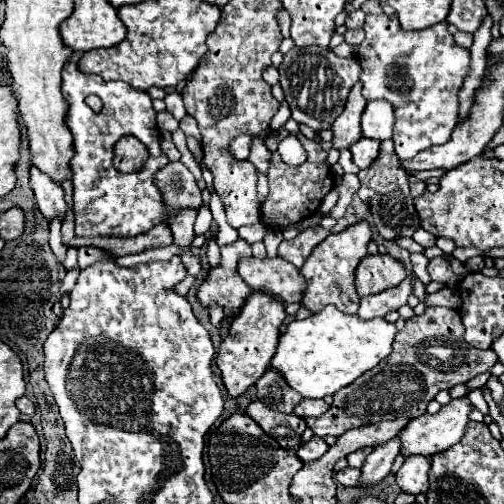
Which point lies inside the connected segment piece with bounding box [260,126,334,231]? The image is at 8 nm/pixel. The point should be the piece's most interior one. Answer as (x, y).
(295, 193)

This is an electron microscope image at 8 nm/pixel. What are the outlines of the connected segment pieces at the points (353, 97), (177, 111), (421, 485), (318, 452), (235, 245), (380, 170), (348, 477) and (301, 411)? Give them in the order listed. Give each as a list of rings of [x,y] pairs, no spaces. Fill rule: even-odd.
[[[358,81],[348,93],[348,101],[346,101],[346,107],[344,107],[342,115],[332,125],[332,131],[334,131],[332,145],[336,149],[350,147],[362,137],[362,133],[360,133],[360,115],[366,107],[366,99],[362,97],[360,91],[362,91],[362,83]]]
[[[170,93],[170,95],[166,95],[166,97],[164,97],[164,103],[166,103],[166,111],[172,113],[176,121],[180,121],[180,119],[186,115],[186,111],[184,111],[184,101],[182,101],[180,93]]]
[[[422,455],[406,457],[404,465],[396,473],[396,483],[404,493],[420,495],[428,491],[428,471],[430,471],[430,459]]]
[[[312,437],[310,441],[306,441],[306,443],[302,443],[302,445],[298,447],[296,455],[298,455],[298,459],[302,459],[302,463],[310,463],[310,461],[322,457],[322,455],[326,453],[326,449],[328,449],[328,445],[326,445],[324,439]]]
[[[241,238],[228,245],[226,251],[220,251],[220,265],[208,269],[206,279],[196,291],[196,297],[202,307],[222,307],[226,319],[234,319],[240,313],[252,289],[238,275],[236,267],[242,257],[250,255],[251,245]]]
[[[390,139],[380,143],[380,155],[374,159],[374,163],[368,169],[362,169],[358,177],[362,183],[362,187],[358,189],[358,195],[366,205],[370,205],[372,223],[376,225],[378,233],[386,241],[412,237],[414,231],[420,227],[420,217],[414,209],[414,199],[408,189],[408,173],[400,167],[400,161],[394,153],[394,143]]]
[[[346,467],[346,469],[336,473],[336,481],[340,485],[346,485],[346,487],[354,487],[358,483],[358,477],[360,477],[360,471],[354,467]]]
[[[302,399],[296,407],[294,413],[298,413],[300,417],[318,417],[322,413],[328,411],[328,403],[324,399]]]

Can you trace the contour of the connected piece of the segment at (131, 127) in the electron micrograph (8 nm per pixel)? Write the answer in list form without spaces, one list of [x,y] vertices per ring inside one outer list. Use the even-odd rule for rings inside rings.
[[[66,63],[62,69],[62,95],[66,95],[68,113],[66,113],[66,127],[70,129],[74,137],[74,157],[70,159],[72,169],[72,185],[74,185],[74,221],[76,221],[76,235],[78,237],[136,237],[140,233],[150,231],[154,225],[160,223],[164,213],[164,201],[160,197],[160,191],[156,189],[152,177],[158,169],[168,165],[168,157],[160,149],[160,129],[156,125],[156,111],[152,109],[152,99],[142,93],[134,91],[124,81],[104,80],[96,74],[84,74],[76,63]],[[88,95],[98,95],[104,103],[104,109],[100,113],[94,113],[86,105]],[[134,135],[142,145],[146,145],[150,153],[150,161],[146,161],[146,167],[142,167],[138,173],[118,173],[114,169],[114,145],[120,137]]]

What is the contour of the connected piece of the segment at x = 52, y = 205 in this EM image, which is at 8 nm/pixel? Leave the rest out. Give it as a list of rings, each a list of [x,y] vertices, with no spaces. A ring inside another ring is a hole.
[[[34,165],[30,167],[30,189],[34,191],[40,213],[50,221],[56,215],[66,215],[66,201],[62,187],[52,181],[46,173],[38,171]]]

